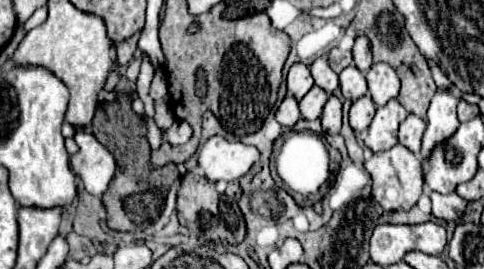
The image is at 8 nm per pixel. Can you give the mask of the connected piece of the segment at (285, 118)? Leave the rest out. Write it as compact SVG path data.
M287 94L285 100L281 102L279 110L277 110L277 122L281 126L287 126L287 128L293 128L297 124L297 120L301 118L301 112L299 112L299 102Z

